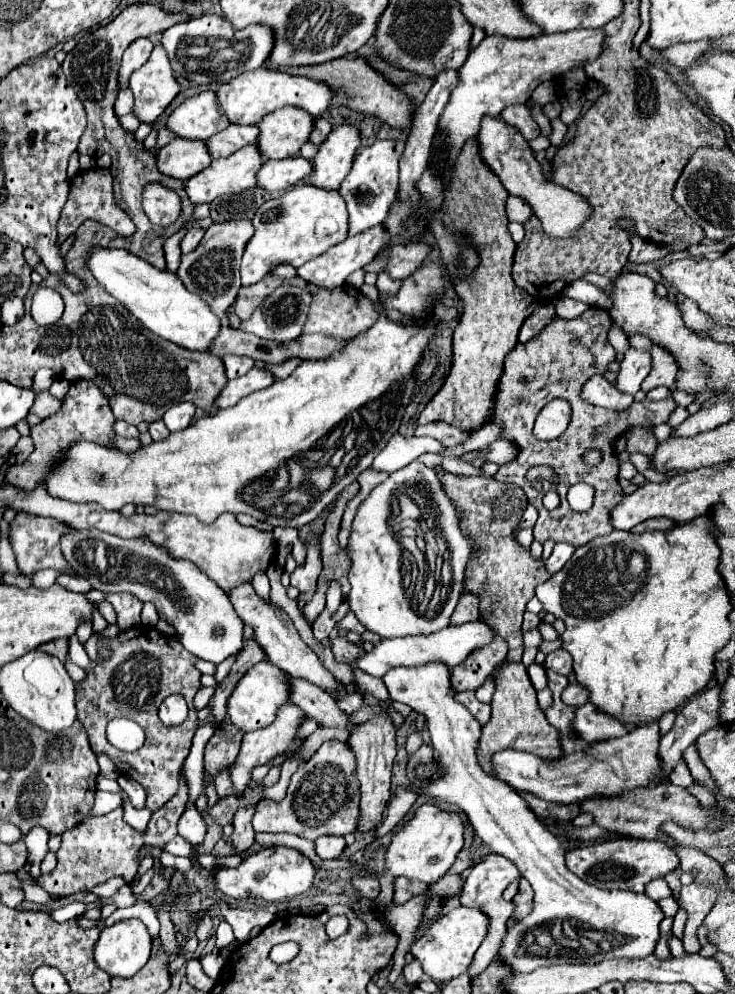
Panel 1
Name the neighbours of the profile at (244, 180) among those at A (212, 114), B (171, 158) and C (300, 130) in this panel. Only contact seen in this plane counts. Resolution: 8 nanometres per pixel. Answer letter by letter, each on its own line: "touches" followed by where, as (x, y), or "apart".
A: apart
B: touches (201, 170)
C: touches (261, 152)

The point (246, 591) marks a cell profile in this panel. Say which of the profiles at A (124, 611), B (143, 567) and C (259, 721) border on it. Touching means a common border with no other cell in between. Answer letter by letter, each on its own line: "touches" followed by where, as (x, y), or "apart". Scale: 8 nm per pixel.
A: apart
B: touches (234, 608)
C: touches (278, 667)

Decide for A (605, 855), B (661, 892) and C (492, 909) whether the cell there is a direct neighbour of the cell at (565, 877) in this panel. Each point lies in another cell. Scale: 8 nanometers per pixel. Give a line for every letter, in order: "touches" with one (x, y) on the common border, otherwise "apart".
A: touches (594, 884)
B: touches (650, 898)
C: touches (510, 860)

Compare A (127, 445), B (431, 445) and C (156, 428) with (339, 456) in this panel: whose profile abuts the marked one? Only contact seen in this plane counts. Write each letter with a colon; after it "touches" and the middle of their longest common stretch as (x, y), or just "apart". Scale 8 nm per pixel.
A: touches (128, 452)
B: touches (383, 448)
C: touches (162, 439)

